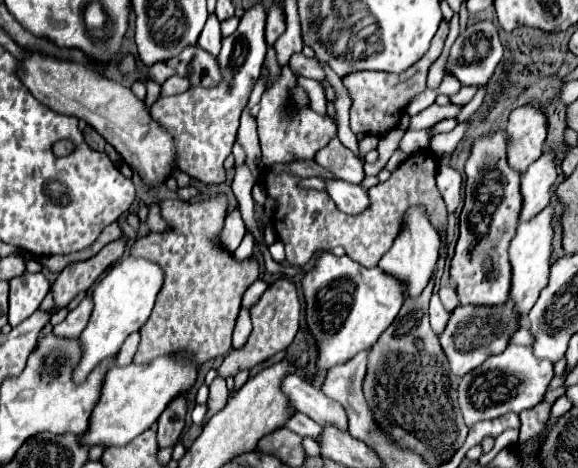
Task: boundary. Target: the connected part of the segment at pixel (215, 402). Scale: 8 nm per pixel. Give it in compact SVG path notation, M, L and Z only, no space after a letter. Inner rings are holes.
M218 378L210 384L210 398L208 398L208 416L206 420L216 414L218 410L222 410L228 402L228 388L226 388L226 380Z

